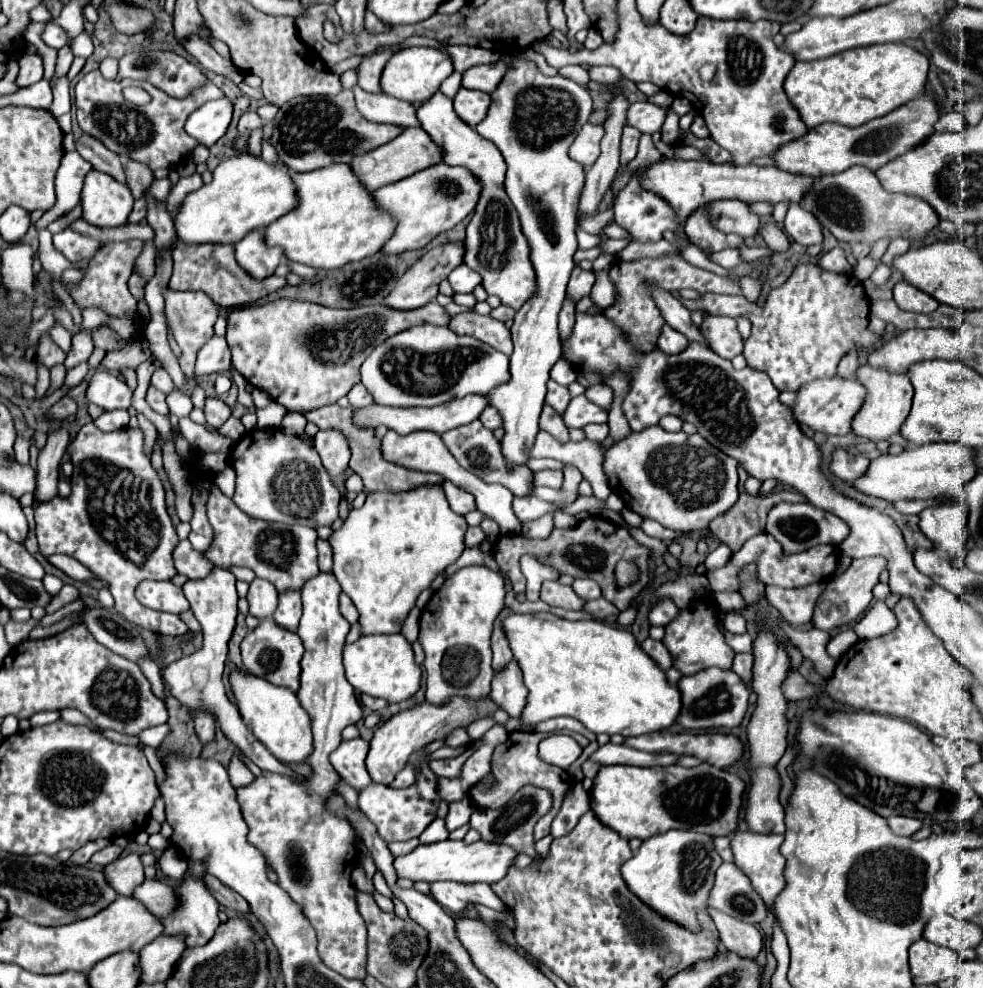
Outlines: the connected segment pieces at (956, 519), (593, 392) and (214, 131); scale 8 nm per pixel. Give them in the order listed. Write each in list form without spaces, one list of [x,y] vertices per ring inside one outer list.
[[[940,504],[926,508],[920,514],[920,530],[932,540],[934,548],[942,550],[950,560],[964,562],[966,556],[966,510],[964,504]]]
[[[606,384],[590,386],[590,388],[586,390],[586,398],[590,398],[590,402],[598,404],[598,406],[604,408],[604,410],[610,410],[610,406],[612,406],[612,390],[610,390]]]
[[[228,98],[206,102],[188,116],[186,132],[192,138],[196,138],[200,144],[210,148],[226,134],[232,120],[232,110],[234,106]]]

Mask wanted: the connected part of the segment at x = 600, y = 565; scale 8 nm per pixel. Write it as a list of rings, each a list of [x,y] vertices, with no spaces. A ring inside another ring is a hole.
[[[586,516],[580,524],[576,524],[574,528],[554,528],[550,532],[548,538],[526,538],[522,534],[500,534],[494,542],[494,550],[492,556],[498,562],[498,566],[508,574],[514,592],[522,592],[524,590],[524,576],[520,572],[518,560],[522,554],[534,554],[534,556],[542,556],[544,562],[548,562],[550,566],[554,566],[560,574],[570,574],[572,578],[590,578],[596,580],[602,588],[602,594],[606,600],[610,600],[618,610],[626,610],[630,608],[630,604],[634,602],[634,598],[642,592],[642,588],[648,584],[648,558],[650,558],[650,550],[642,544],[638,544],[634,540],[634,536],[606,520],[600,516]],[[618,560],[631,560],[642,570],[640,580],[628,588],[618,588],[616,586],[616,578],[614,578],[614,568]]]

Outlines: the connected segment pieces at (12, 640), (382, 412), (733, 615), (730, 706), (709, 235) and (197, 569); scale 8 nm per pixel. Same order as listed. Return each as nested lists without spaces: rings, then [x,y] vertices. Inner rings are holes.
[[[33,618],[25,622],[9,621],[4,626],[5,637],[7,642],[12,646],[16,646],[20,642],[29,637],[30,631],[38,625],[39,621]]]
[[[464,396],[464,398],[456,398],[450,402],[444,402],[436,408],[390,408],[390,406],[380,406],[380,404],[370,404],[368,408],[360,408],[352,414],[354,424],[362,426],[362,428],[378,428],[380,424],[386,426],[388,430],[394,430],[396,434],[410,434],[416,430],[432,430],[432,432],[446,432],[450,428],[462,426],[462,424],[470,424],[474,422],[482,410],[488,406],[484,396]]]
[[[728,612],[726,620],[724,620],[724,626],[732,634],[744,634],[746,632],[746,620],[738,612]]]
[[[708,668],[704,672],[698,672],[696,676],[682,676],[678,680],[678,690],[682,694],[682,710],[678,716],[678,724],[682,728],[690,728],[690,730],[706,730],[706,728],[736,728],[742,718],[744,712],[748,708],[748,688],[742,682],[742,678],[738,674],[734,674],[732,670],[720,670],[720,668]]]
[[[702,206],[698,210],[694,210],[684,226],[684,232],[688,236],[688,240],[696,246],[700,246],[706,254],[712,252],[720,252],[724,248],[736,248],[738,244],[742,244],[740,236],[732,236],[732,234],[724,234],[716,228],[712,228],[712,224],[708,224],[708,208]]]
[[[188,540],[176,546],[174,564],[176,564],[176,570],[188,578],[204,578],[214,568],[214,564],[210,560],[204,560],[204,554],[194,550]]]

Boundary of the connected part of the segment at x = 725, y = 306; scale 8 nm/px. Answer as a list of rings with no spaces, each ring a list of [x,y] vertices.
[[[816,264],[798,266],[784,286],[768,294],[764,306],[748,302],[744,296],[726,294],[702,294],[698,300],[680,300],[692,312],[706,310],[716,316],[748,318],[752,334],[744,342],[742,354],[748,360],[748,366],[766,372],[778,390],[796,392],[806,382],[832,378],[846,352],[852,348],[870,350],[878,342],[878,336],[868,330],[870,300],[862,282],[852,274],[828,272]]]

